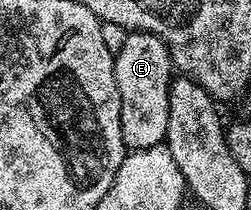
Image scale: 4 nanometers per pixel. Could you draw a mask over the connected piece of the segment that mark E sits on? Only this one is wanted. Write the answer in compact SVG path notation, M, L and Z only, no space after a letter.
M132 31L114 54L116 82L120 96L122 139L129 150L154 147L164 141L166 119L170 115L168 86L174 76L174 62L167 43L153 33Z

